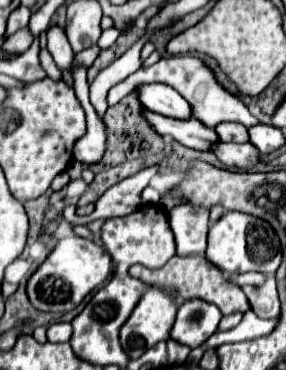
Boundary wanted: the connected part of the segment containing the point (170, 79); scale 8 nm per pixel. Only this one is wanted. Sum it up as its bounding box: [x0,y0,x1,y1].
[108,55,258,127]

